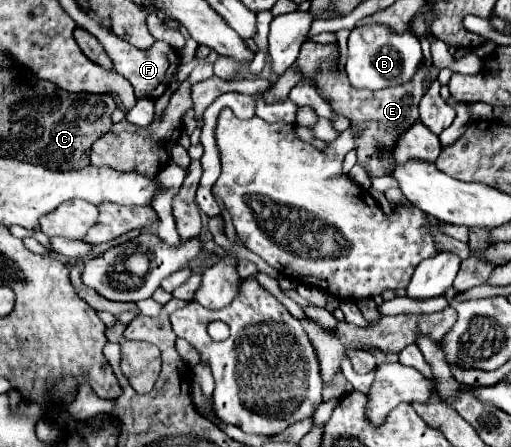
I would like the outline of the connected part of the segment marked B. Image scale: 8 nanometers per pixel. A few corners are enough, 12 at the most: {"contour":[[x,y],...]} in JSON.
{"contour":[[369,23],[349,35],[357,89],[411,81],[423,59],[411,31]]}

